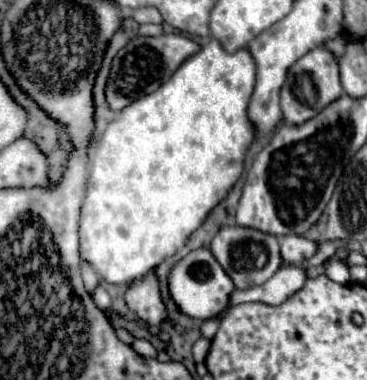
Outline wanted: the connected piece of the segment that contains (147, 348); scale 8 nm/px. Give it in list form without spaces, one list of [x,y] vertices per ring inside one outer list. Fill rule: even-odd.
[[[135,339],[133,341],[133,345],[131,345],[141,357],[157,357],[157,351],[155,351],[155,347],[147,341],[147,339]]]

